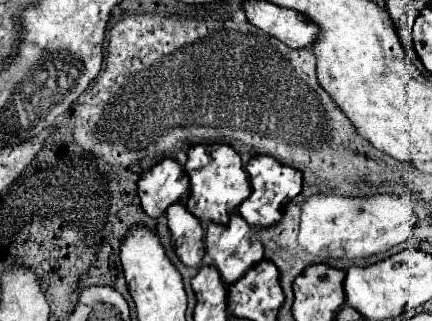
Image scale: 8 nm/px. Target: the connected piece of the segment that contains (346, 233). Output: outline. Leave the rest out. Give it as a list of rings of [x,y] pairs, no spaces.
[[[410,193],[402,195],[370,195],[370,197],[342,197],[342,195],[310,195],[302,203],[302,223],[298,243],[312,255],[322,259],[356,259],[370,257],[404,243],[416,225],[416,207]]]

